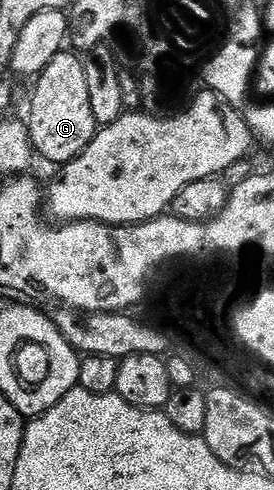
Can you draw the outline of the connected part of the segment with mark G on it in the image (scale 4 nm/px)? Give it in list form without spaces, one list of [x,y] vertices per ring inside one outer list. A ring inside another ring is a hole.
[[[62,50],[36,77],[33,101],[29,104],[29,140],[34,153],[56,166],[70,164],[95,139],[99,125],[91,111],[91,94],[87,94],[87,78],[83,78],[82,57],[73,50]]]

